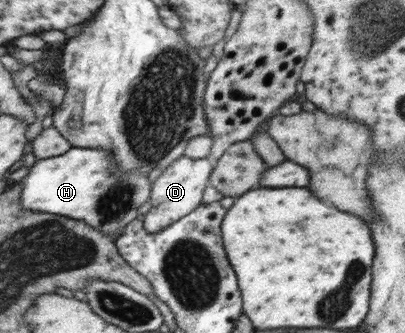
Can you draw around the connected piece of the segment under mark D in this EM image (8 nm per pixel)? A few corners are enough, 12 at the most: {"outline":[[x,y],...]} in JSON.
{"outline":[[208,158],[172,160],[151,184],[143,230],[191,214],[211,176]]}

